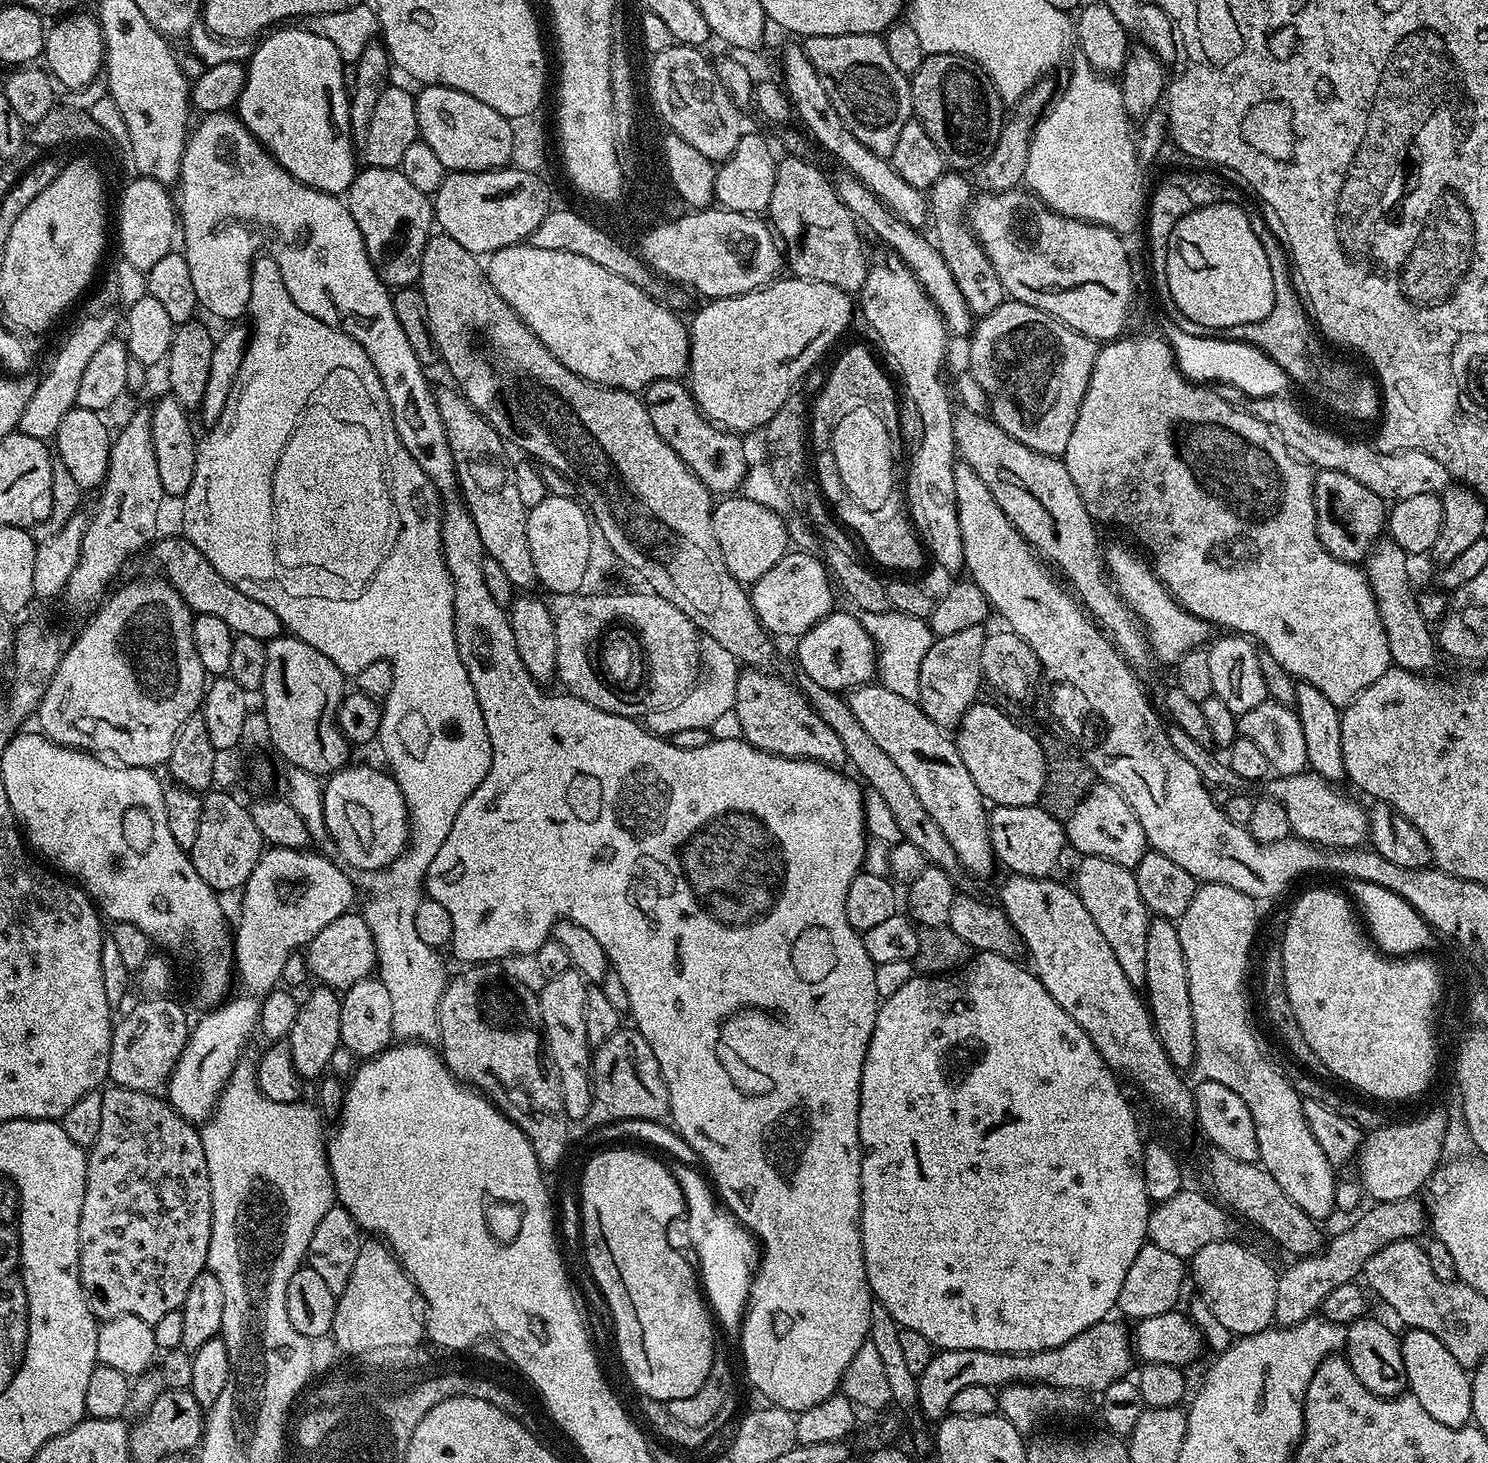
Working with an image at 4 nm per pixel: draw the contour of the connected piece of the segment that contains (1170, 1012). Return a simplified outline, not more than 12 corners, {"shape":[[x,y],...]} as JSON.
{"shape":[[1148,921],[1146,1003],[1178,1069],[1196,1063],[1186,954],[1173,921]]}

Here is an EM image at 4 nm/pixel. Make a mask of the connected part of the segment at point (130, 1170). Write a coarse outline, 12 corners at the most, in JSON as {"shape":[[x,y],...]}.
{"shape":[[102,1091],[78,1222],[97,1321],[179,1312],[210,1250],[195,1123]]}

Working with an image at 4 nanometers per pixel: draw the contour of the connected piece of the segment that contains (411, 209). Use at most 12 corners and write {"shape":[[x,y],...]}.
{"shape":[[361,167],[346,203],[380,281],[420,279],[434,204],[399,168]]}

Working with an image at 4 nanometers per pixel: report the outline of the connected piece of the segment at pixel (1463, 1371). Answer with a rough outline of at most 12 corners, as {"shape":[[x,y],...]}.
{"shape":[[1403,1333],[1407,1391],[1442,1426],[1472,1420],[1472,1382],[1434,1334]]}

